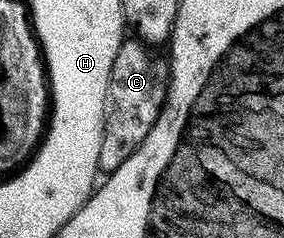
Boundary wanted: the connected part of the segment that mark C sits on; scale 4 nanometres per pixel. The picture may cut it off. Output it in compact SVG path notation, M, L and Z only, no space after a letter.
M126 38L115 53L109 78L109 102L105 116L105 132L99 145L98 168L108 173L119 169L131 153L151 133L155 121L165 103L167 94L167 71L149 56L150 48L136 38Z

